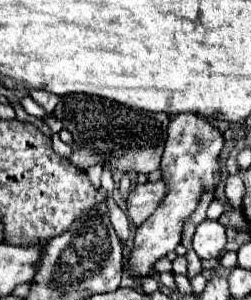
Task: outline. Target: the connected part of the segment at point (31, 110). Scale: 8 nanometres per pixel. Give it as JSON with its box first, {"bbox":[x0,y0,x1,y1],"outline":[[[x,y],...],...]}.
{"bbox":[20,95,48,119],"outline":[[[26,95],[26,97],[24,97],[24,99],[20,101],[20,103],[22,103],[24,111],[26,111],[28,115],[32,115],[32,117],[38,117],[38,119],[44,119],[44,117],[48,115],[48,113],[46,113],[46,111],[44,111],[44,109],[42,109],[42,107],[40,107],[38,103],[34,103],[34,101],[32,101],[32,99],[28,97],[28,95]]]}

